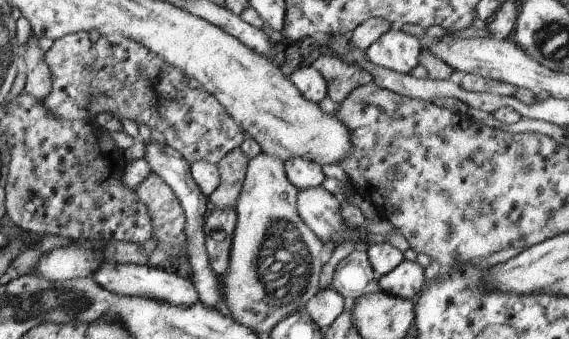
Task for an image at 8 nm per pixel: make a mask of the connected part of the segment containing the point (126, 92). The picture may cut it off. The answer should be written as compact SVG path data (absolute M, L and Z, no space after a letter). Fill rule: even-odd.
M84 31L64 35L52 43L44 53L44 62L50 73L51 89L43 100L45 109L62 120L86 120L95 118L99 113L109 113L120 119L128 119L135 124L141 123L149 130L155 129L164 137L165 145L174 149L190 165L202 159L214 165L226 153L242 144L244 131L222 108L222 105L201 87L190 89L187 78L174 67L167 65L160 56L151 53L146 47L132 39L121 36L100 36L95 43L88 43Z

